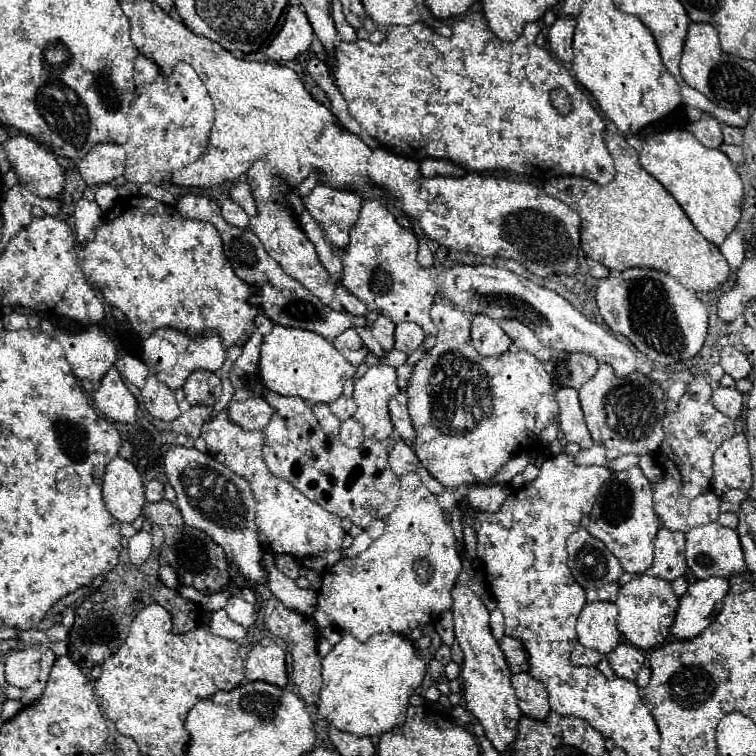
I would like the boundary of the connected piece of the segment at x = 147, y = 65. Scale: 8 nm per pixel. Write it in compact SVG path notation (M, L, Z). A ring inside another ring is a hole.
M142 54L136 58L136 68L134 68L134 82L136 86L146 86L146 84L154 84L158 80L158 74L160 74L160 68L146 60Z

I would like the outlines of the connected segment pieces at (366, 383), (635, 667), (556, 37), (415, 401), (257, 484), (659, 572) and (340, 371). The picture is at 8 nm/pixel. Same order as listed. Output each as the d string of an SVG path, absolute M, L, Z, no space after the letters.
M374 364L354 384L354 402L358 410L354 418L364 426L366 436L386 438L392 432L388 400L398 394L398 374L390 364Z
M620 644L618 648L614 648L614 652L608 654L608 662L614 674L628 678L628 680L636 680L642 664L644 664L644 656L640 652L640 648L632 646L632 644Z
M560 16L550 28L550 46L552 46L554 54L564 62L572 60L574 28L576 28L574 16Z
M436 298L430 316L438 328L436 344L426 354L426 358L416 364L412 384L408 388L410 396L410 418L416 430L416 440L412 444L422 468L440 480L448 490L456 490L464 484L488 482L512 454L522 450L528 438L536 438L556 416L558 404L554 400L554 386L550 382L550 372L534 356L520 350L514 342L510 350L498 358L482 358L470 344L470 316L460 308L452 306L450 300Z
M224 414L216 420L208 420L202 426L202 436L208 442L210 454L226 464L234 474L246 478L250 482L252 494L256 498L256 528L260 548L270 554L290 554L302 559L316 556L326 550L338 550L344 540L344 530L340 526L340 518L326 512L318 504L310 502L304 494L300 494L292 484L274 476L266 462L262 460L262 432L246 432L236 424L228 422Z
M660 530L654 544L654 564L648 570L650 576L664 578L668 582L674 582L676 578L682 578L688 574L688 566L684 562L684 534L682 532L670 532Z
M274 326L264 338L262 356L258 362L262 384L286 396L300 396L310 404L332 404L342 396L342 384L356 374L356 366L348 364L332 342L312 330Z

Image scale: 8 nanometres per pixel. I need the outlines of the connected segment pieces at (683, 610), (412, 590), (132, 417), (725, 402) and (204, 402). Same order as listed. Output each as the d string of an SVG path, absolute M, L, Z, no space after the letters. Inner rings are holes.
M724 576L694 580L680 600L676 624L672 628L678 638L694 638L706 626L708 618L722 610L722 600L730 594L730 582Z
M418 474L402 476L400 502L388 516L386 532L374 540L366 552L354 558L344 558L330 568L318 596L318 606L322 606L334 624L338 624L344 632L352 634L360 642L378 632L410 634L414 628L424 628L436 620L438 614L450 610L450 588L462 570L458 538L454 536L450 522L444 518L444 508L450 508L452 504L452 492L446 490L444 496L434 496L422 486Z
M116 368L102 378L100 388L94 392L94 402L108 418L116 422L132 424L137 421L138 402Z
M718 386L712 396L714 406L730 418L736 418L742 412L742 400L744 398L736 388L724 388L724 386Z
M198 370L184 384L190 406L212 406L220 400L220 378L214 372Z

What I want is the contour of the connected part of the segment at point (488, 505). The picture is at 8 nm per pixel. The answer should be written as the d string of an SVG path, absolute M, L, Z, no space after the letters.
M480 486L470 488L466 496L466 506L472 512L498 512L506 502L508 488L506 486Z

